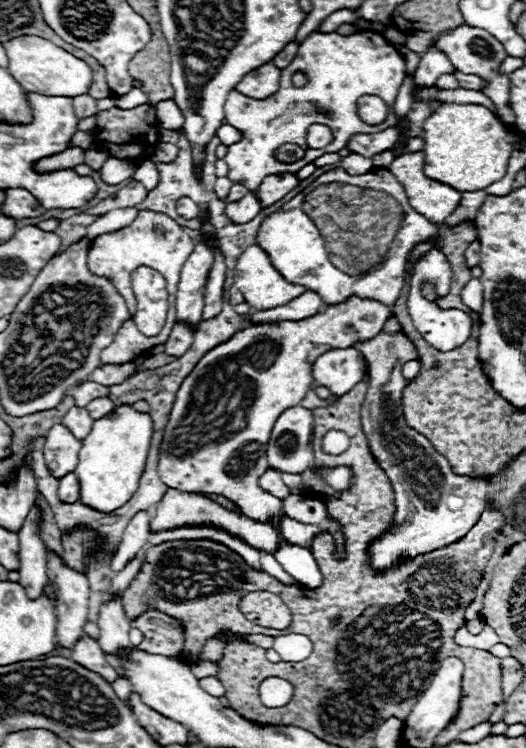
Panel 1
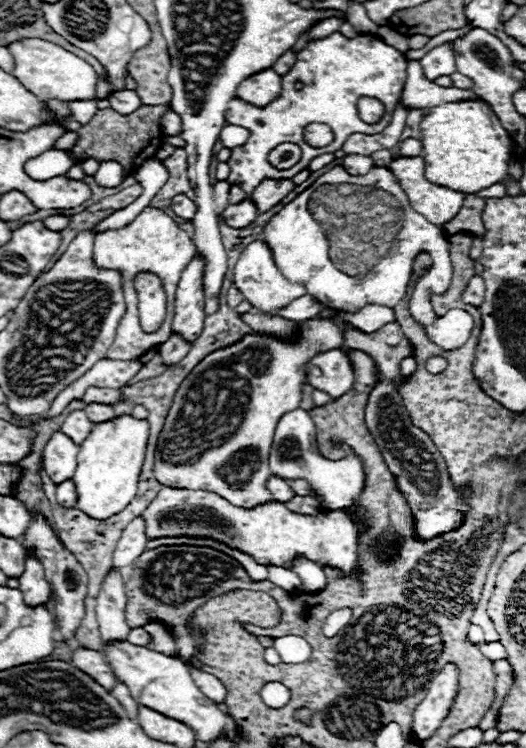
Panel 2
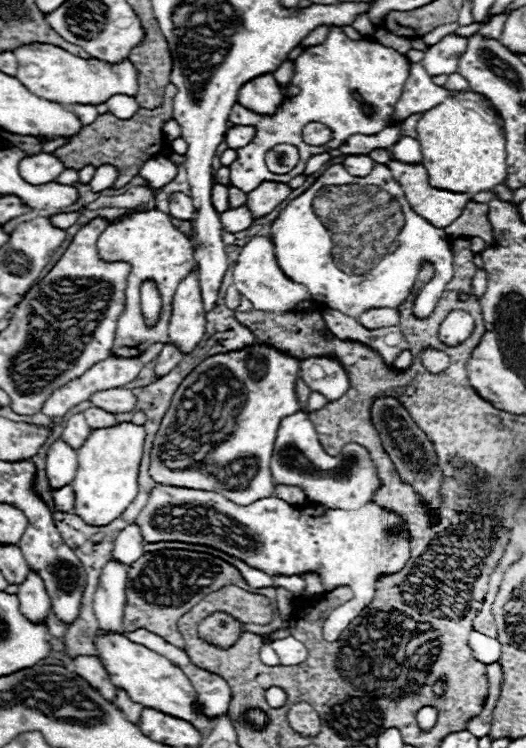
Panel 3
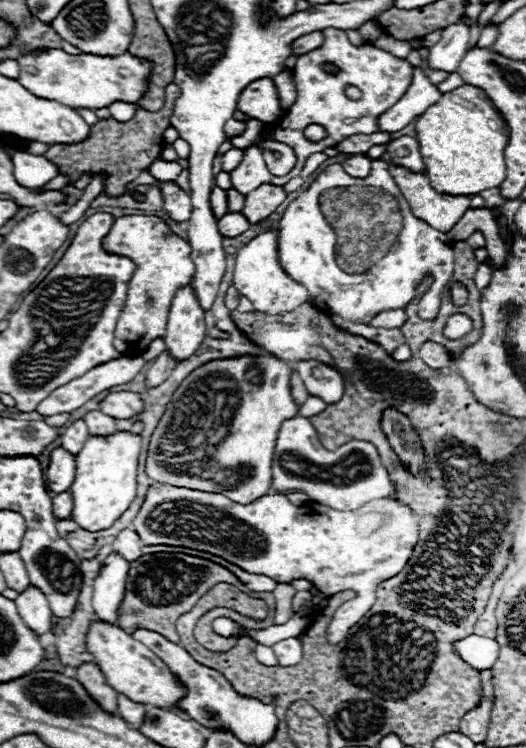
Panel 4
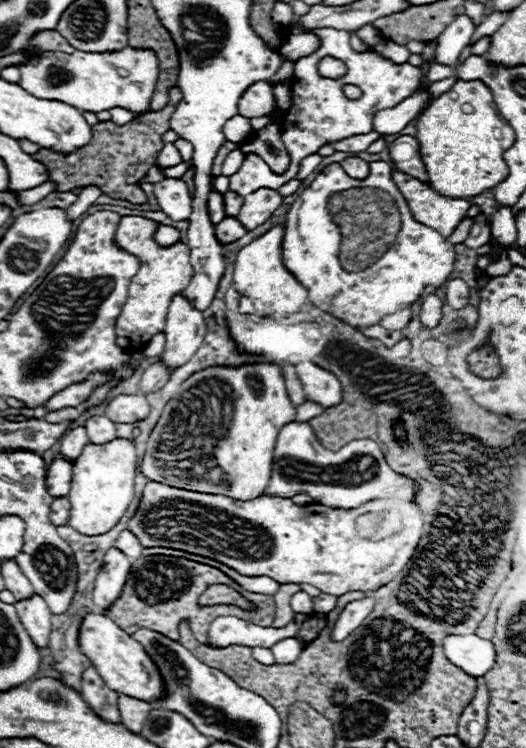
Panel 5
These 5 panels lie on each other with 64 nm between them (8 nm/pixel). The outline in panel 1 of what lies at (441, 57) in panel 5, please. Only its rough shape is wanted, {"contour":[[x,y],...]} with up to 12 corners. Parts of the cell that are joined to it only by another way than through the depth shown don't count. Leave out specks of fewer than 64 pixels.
{"contour":[[432,48],[414,72],[418,88],[432,88],[436,80],[454,72],[452,62]]}

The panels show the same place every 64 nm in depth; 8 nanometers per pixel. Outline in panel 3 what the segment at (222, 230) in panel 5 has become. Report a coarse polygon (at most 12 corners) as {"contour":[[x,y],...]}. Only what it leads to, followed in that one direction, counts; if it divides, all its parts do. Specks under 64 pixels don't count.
{"contour":[[248,206],[226,210],[220,216],[228,232],[252,226]]}

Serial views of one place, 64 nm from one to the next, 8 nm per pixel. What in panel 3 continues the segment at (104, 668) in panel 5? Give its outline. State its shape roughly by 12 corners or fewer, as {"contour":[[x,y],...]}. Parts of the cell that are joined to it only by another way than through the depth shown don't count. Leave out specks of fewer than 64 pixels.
{"contour":[[100,634],[98,656],[116,688],[198,732],[192,682],[168,658]]}

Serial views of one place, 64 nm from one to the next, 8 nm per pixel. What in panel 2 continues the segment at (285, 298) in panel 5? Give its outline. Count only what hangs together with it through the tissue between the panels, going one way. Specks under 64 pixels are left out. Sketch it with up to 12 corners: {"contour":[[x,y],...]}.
{"contour":[[262,240],[248,244],[234,286],[260,312],[306,294]]}

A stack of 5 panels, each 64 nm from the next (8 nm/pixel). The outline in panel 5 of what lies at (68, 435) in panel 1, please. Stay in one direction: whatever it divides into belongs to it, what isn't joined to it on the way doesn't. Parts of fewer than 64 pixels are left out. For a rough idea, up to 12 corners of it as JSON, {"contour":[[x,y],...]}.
{"contour":[[56,454],[46,470],[48,492],[66,496],[72,462]]}

